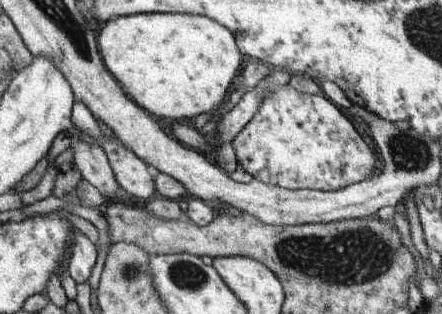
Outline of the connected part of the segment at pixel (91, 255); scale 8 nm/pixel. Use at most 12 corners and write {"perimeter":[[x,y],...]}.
{"perimeter":[[76,231],[66,266],[77,284],[96,264],[96,246]]}

